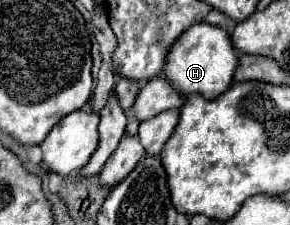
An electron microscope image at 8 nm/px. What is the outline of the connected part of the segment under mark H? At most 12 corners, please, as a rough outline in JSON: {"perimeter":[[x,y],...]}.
{"perimeter":[[199,22],[167,52],[163,78],[213,100],[233,84],[229,34]]}

